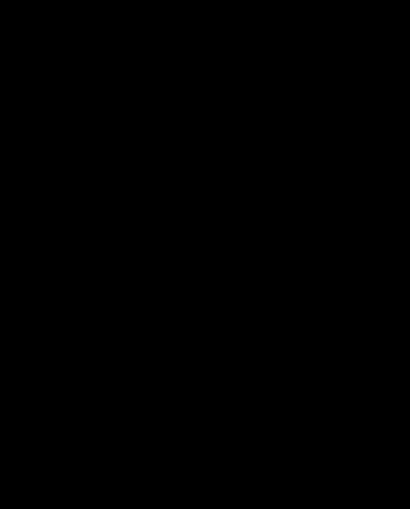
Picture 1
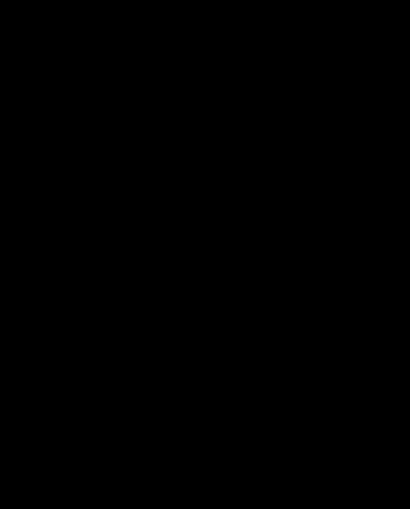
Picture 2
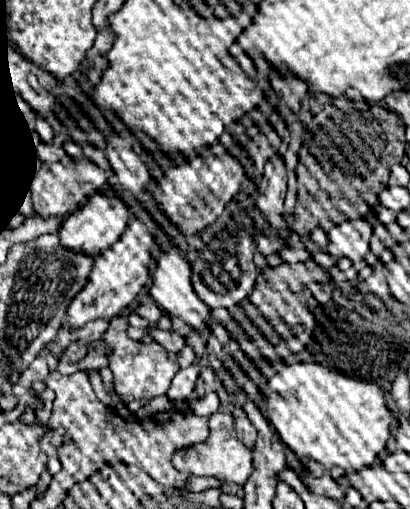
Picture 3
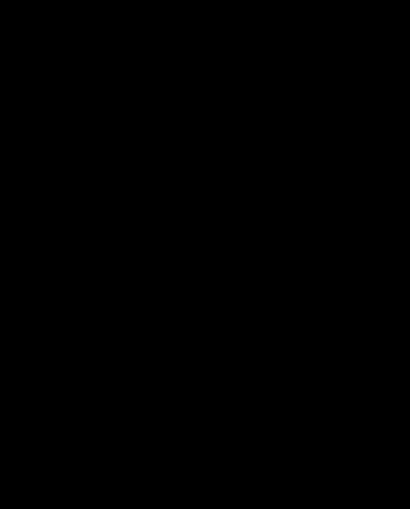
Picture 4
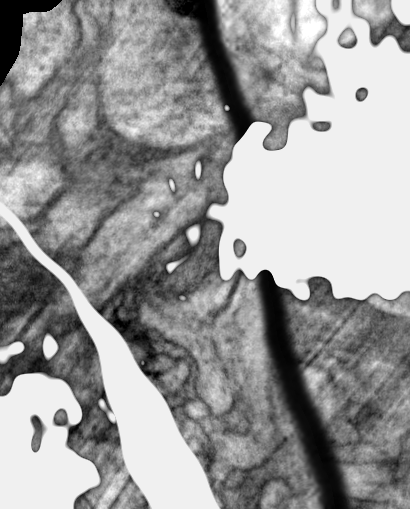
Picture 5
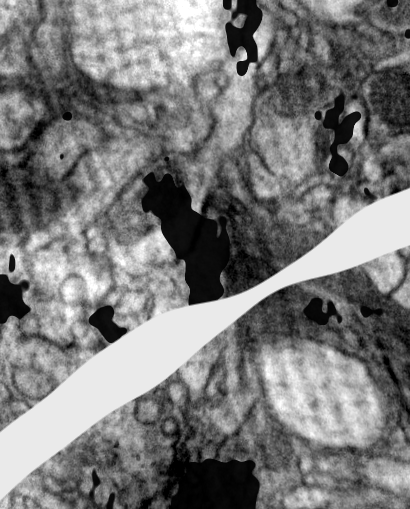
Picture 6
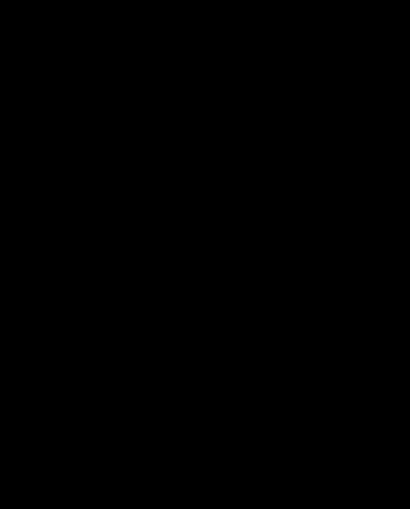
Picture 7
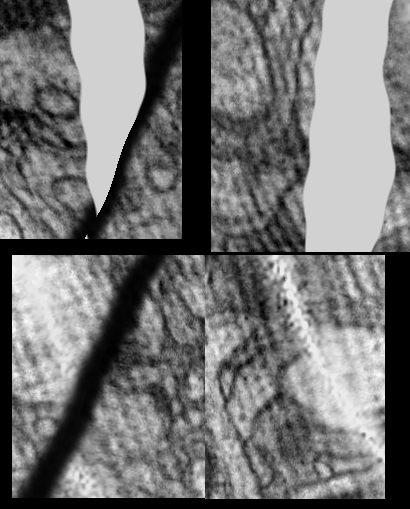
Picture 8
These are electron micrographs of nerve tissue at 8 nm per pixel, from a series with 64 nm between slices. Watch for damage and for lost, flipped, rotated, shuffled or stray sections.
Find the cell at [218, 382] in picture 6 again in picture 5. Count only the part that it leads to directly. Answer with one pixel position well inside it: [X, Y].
[236, 419]

